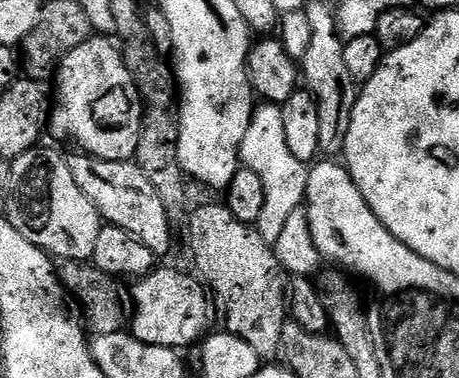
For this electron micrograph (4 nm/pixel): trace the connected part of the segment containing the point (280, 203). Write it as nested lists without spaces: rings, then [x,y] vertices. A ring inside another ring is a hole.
[[[265,101],[254,110],[251,125],[243,137],[241,162],[255,173],[259,173],[263,181],[265,201],[262,216],[255,226],[260,236],[273,247],[287,224],[290,213],[304,203],[309,180],[309,167],[299,161],[299,157],[291,153],[291,145],[287,145],[285,113],[278,104]]]

